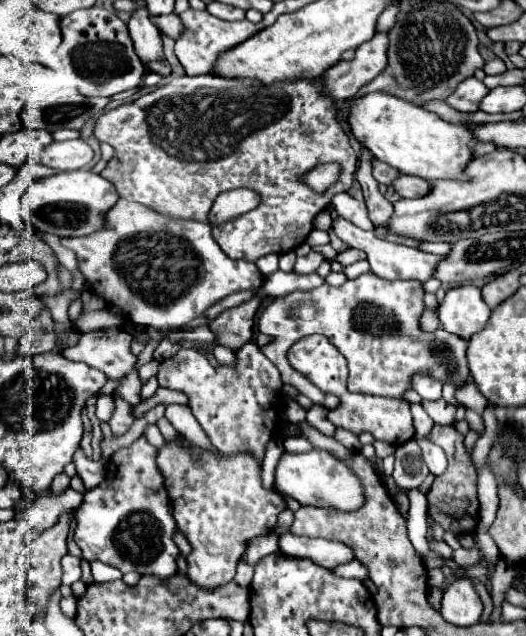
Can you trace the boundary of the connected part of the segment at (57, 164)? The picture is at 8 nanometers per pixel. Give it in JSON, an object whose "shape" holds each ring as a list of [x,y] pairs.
{"shape":[[[84,139],[76,141],[54,141],[40,155],[40,163],[58,171],[74,171],[88,165],[94,157],[92,147]]]}

